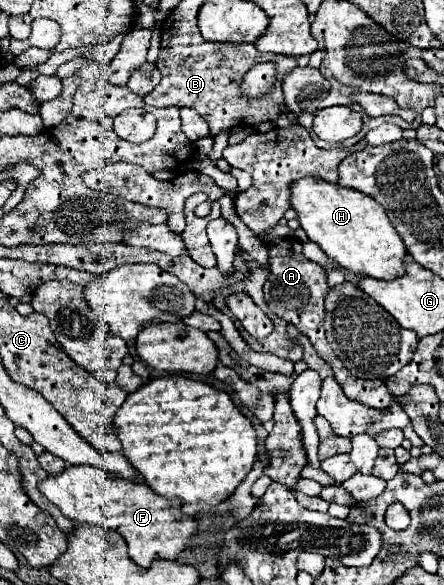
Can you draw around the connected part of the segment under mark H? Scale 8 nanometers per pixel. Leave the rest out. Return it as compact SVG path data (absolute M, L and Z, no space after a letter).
M303 177L295 181L293 209L299 215L299 223L307 237L315 241L329 259L339 267L373 279L397 279L405 273L407 249L395 227L391 225L383 207L361 191L331 185L315 177Z

